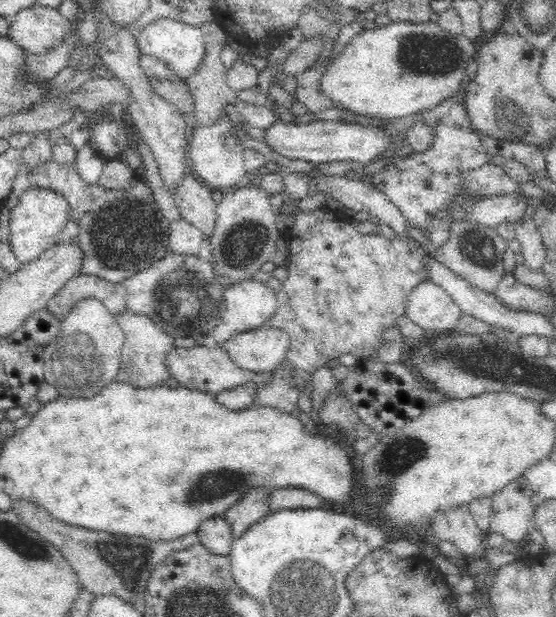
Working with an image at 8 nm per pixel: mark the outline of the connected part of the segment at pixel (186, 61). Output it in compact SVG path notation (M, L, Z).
M161 16L142 28L137 38L137 44L143 54L165 61L186 78L198 67L202 53L204 53L200 27L182 22L172 16Z

